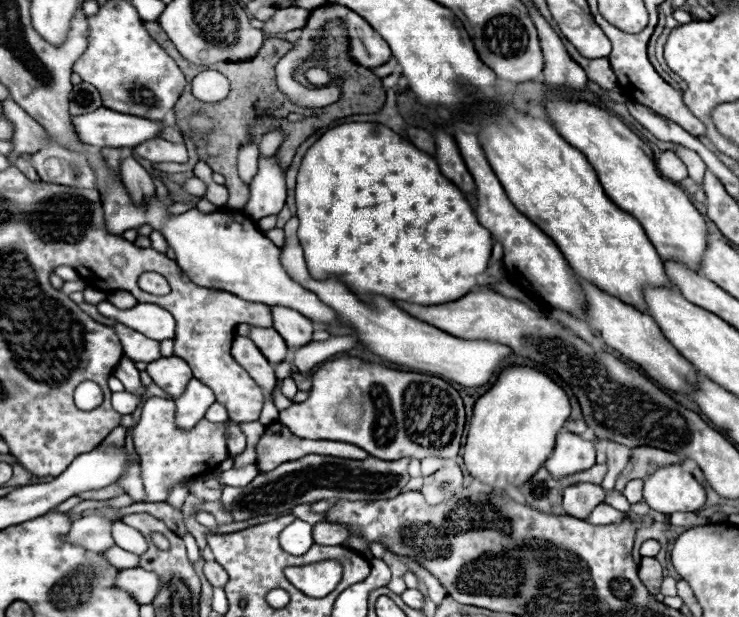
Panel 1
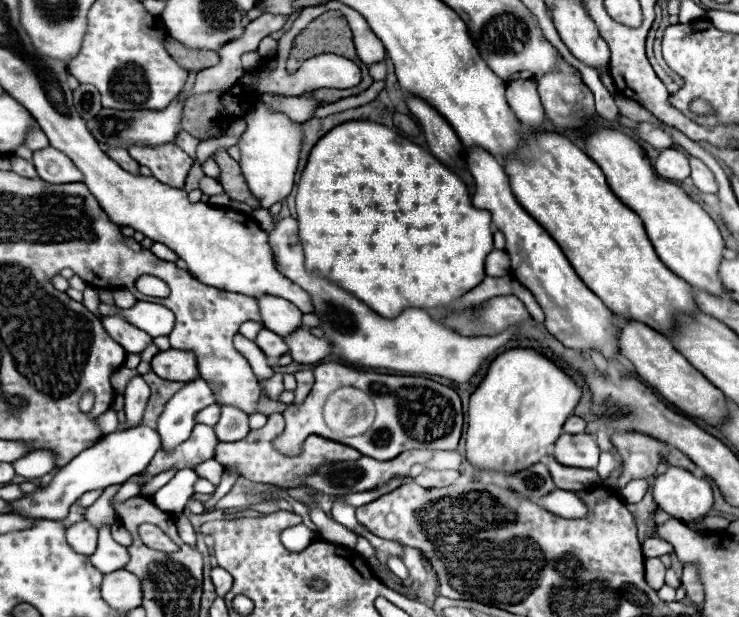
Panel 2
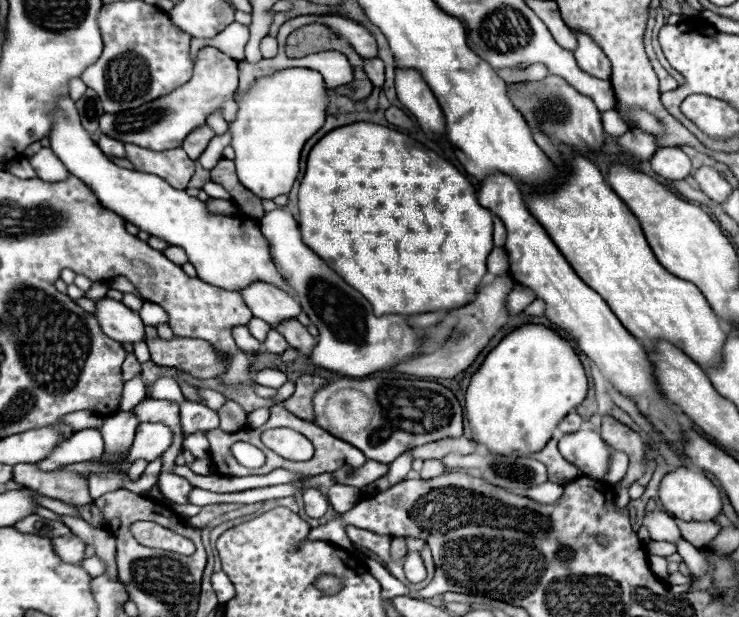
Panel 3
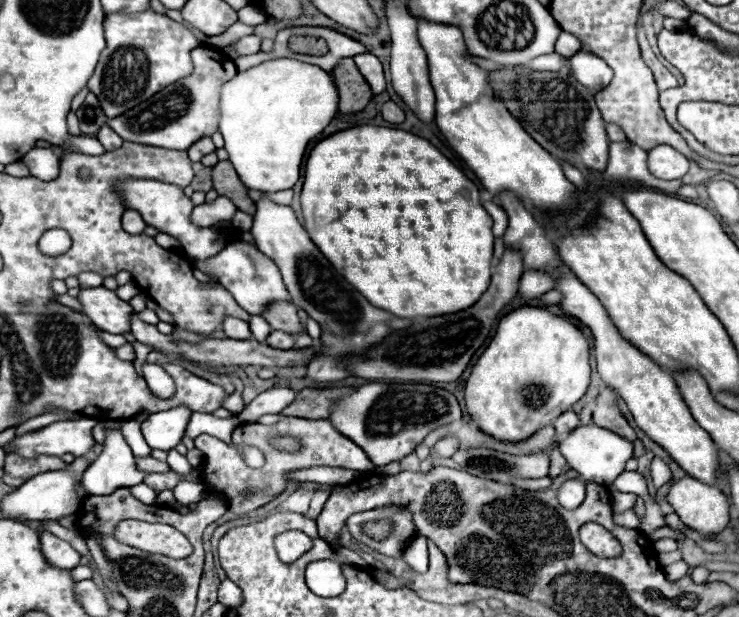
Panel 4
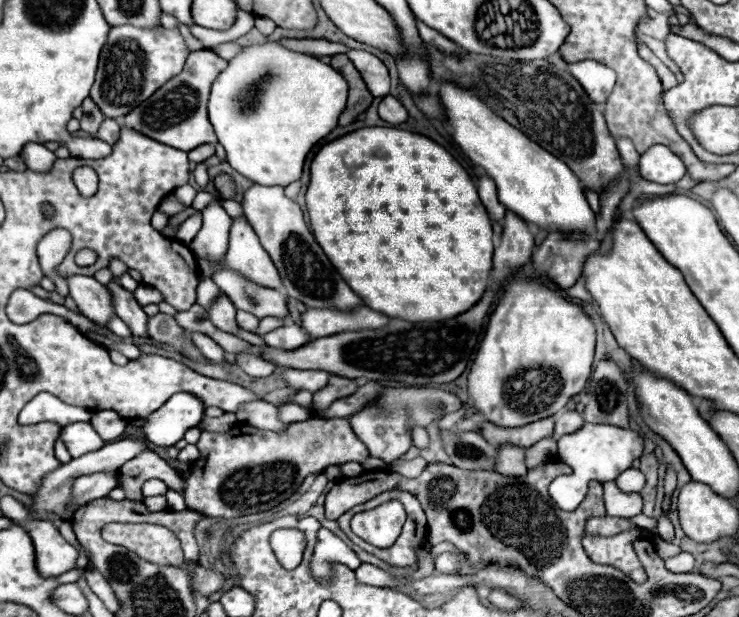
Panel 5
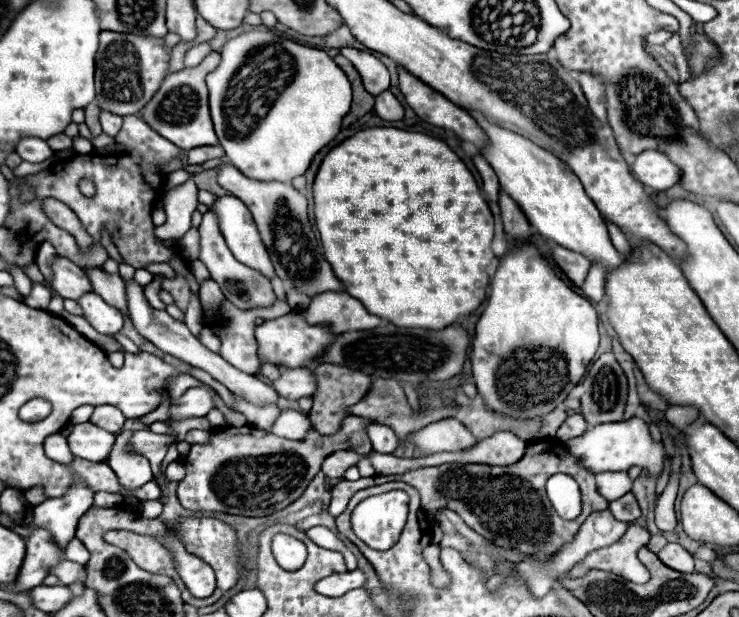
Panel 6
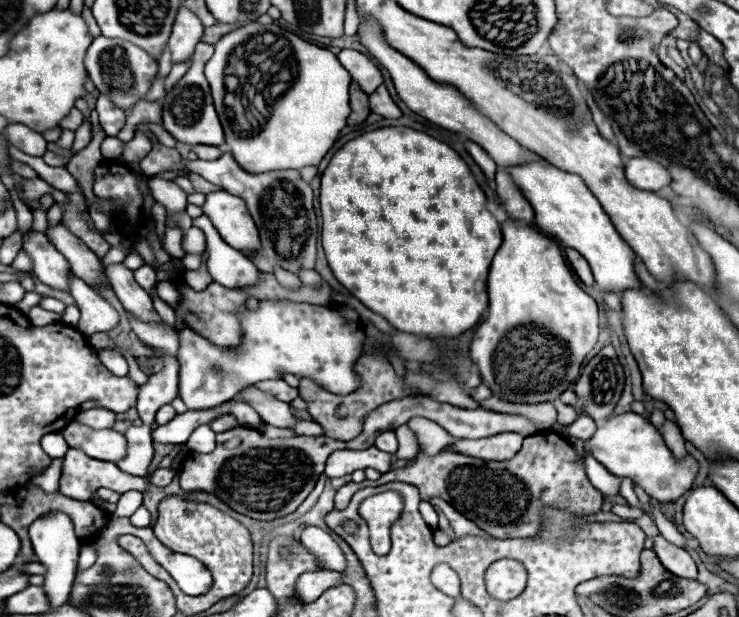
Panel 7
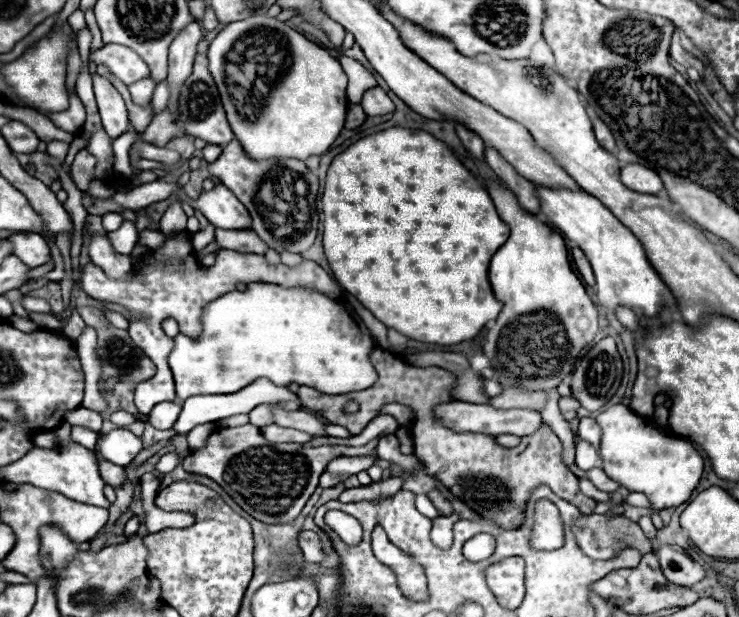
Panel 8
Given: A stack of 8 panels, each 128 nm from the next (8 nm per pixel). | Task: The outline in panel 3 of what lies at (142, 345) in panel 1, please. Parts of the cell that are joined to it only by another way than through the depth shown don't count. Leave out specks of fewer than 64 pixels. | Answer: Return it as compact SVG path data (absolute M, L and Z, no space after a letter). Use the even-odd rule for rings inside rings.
M102 298L96 302L96 318L106 336L120 344L144 342L144 324L136 312L126 308L122 302Z

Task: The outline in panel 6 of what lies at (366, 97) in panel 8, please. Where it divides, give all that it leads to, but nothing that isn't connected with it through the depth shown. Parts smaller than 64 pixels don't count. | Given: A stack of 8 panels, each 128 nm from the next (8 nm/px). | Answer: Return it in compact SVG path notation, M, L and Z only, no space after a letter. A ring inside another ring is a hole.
M382 92L376 96L376 104L374 104L374 110L380 118L384 120L402 120L404 116L404 108L400 106L400 102L394 98L392 92Z

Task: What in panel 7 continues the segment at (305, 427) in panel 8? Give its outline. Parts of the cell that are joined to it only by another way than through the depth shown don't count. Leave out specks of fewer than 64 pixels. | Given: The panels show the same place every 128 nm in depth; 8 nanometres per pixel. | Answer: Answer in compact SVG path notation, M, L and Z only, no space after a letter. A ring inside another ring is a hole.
M254 384L246 386L244 390L240 390L236 398L244 398L244 402L250 404L260 414L260 418L264 422L268 422L270 426L286 428L286 426L292 426L296 422L296 418L290 414L290 404L280 402L272 394L264 394Z

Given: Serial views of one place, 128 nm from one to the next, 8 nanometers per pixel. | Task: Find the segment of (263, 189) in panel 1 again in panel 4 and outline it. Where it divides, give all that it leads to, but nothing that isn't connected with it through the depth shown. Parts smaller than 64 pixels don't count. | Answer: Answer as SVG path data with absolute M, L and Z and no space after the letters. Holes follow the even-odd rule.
M290 58L262 62L246 72L238 72L220 90L220 132L226 140L230 162L234 164L242 184L260 192L278 192L292 188L300 178L300 164L308 142L318 136L334 118L338 108L338 92L332 76L322 68Z

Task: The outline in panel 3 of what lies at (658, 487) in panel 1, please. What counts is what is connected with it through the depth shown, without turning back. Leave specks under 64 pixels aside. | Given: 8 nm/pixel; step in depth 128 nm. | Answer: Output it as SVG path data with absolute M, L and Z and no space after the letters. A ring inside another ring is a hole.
M676 468L674 472L666 474L658 488L658 498L662 502L662 508L672 514L674 518L686 520L686 522L702 522L702 520L714 520L722 510L722 500L718 488L698 470L694 468Z

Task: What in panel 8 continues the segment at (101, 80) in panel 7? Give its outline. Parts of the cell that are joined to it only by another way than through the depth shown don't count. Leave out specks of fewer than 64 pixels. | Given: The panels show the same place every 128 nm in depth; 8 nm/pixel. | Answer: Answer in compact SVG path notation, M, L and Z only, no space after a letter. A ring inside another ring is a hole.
M104 44L98 50L90 50L88 62L94 62L96 66L106 66L126 86L148 78L148 64L134 50L122 44Z

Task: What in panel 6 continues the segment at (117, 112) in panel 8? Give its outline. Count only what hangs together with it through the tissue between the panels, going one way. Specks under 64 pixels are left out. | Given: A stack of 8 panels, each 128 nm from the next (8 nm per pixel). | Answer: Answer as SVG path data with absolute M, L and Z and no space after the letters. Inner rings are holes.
M100 112L100 124L102 124L102 132L108 136L116 136L120 126L122 126L122 116L110 114L110 112Z

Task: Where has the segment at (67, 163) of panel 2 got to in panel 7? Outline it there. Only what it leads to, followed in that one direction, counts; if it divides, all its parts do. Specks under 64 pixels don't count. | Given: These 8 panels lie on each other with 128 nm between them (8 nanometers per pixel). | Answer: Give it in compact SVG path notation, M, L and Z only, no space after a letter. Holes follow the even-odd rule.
M10 124L6 130L4 130L6 138L18 148L22 150L24 154L28 156L34 156L34 158L42 158L46 154L46 140L40 132L34 132L30 130L28 126L22 126L22 124Z

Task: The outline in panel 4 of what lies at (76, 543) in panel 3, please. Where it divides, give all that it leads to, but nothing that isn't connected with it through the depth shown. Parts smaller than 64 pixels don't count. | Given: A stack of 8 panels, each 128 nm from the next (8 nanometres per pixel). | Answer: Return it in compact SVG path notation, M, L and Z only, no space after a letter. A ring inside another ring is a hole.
M42 532L40 542L42 542L42 554L52 566L72 570L80 564L80 554L68 542L52 536L50 532Z

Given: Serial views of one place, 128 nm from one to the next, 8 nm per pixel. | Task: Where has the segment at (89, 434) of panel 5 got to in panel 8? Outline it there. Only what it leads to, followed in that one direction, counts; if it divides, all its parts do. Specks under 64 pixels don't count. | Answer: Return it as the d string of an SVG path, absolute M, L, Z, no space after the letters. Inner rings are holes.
M118 428L108 434L100 434L96 452L112 464L128 466L140 450L142 450L142 440L132 432Z

